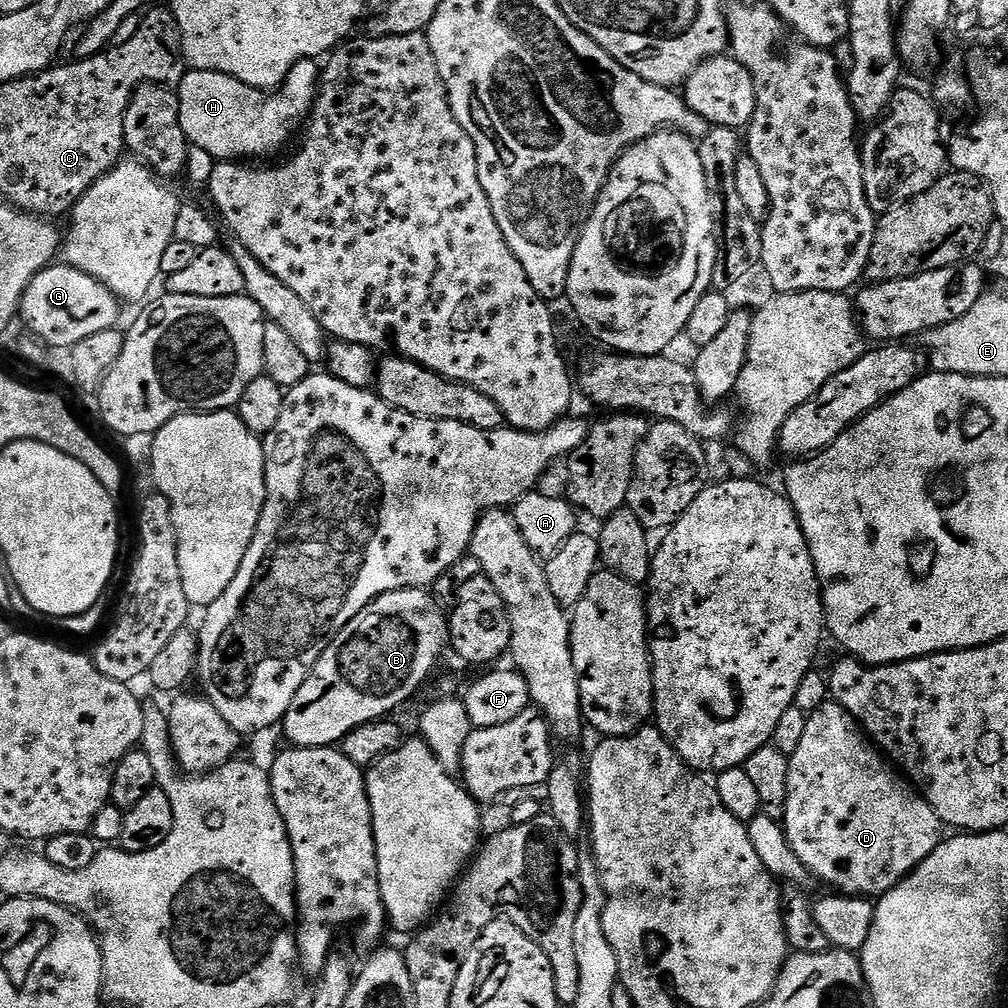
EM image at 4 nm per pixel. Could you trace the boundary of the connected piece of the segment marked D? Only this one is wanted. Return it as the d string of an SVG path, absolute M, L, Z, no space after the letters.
M835 702L808 713L798 750L788 758L784 833L809 873L852 898L879 898L907 878L942 839L938 814L873 745L856 717Z

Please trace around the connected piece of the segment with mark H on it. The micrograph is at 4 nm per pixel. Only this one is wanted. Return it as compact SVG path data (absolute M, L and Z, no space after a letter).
M315 59L300 60L292 69L284 83L280 85L278 90L269 91L267 94L263 88L255 88L254 86L246 86L246 82L239 80L237 76L227 76L221 72L210 72L207 70L188 70L185 71L182 82L178 85L178 95L180 98L180 125L186 134L189 145L193 149L201 148L208 156L213 156L213 161L216 162L252 162L255 161L255 156L272 156L275 152L280 152L292 140L292 135L301 131L302 125L307 121L311 111L312 104L316 101L316 90L320 83L321 69L316 68L317 61Z

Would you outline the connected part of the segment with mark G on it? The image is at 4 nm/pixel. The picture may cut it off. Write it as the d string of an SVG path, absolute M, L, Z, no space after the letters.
M53 262L34 274L26 286L20 299L18 316L21 321L24 319L28 327L25 329L49 349L71 350L78 342L82 342L82 338L90 338L90 334L102 334L102 330L117 327L121 323L120 308L122 301L98 278L66 263Z

